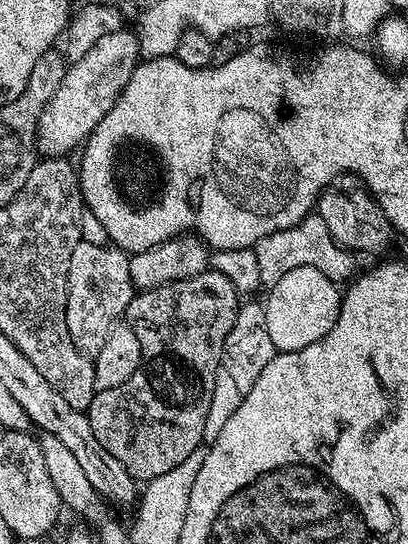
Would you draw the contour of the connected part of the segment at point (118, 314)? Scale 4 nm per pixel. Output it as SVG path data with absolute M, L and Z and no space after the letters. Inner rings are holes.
M80 240L69 258L69 282L67 283L67 309L65 322L69 326L69 338L89 357L95 357L105 343L114 324L120 323L132 296L137 289L129 278L129 256L122 248L110 243L94 244Z

